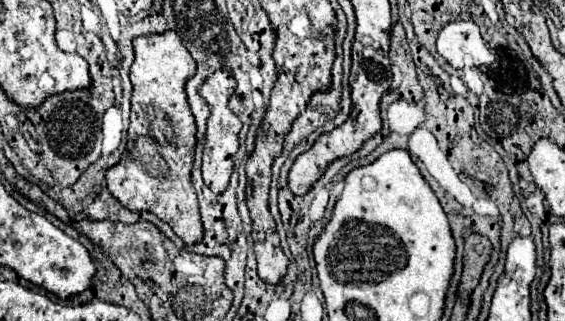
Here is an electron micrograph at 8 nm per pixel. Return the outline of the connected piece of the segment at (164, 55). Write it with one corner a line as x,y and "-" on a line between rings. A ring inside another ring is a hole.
173,30
153,36
141,36
133,40
135,48
135,62
131,64
129,76
133,84
133,98
131,98
131,126
127,130
127,150
117,166
107,170
107,188
109,192
129,210
147,210
167,222
173,232
185,244
197,244
203,238
203,224
199,216
197,194
191,184
191,168
197,144
197,128
193,112
187,104
185,84
195,74
197,64
189,50
183,46
179,36

